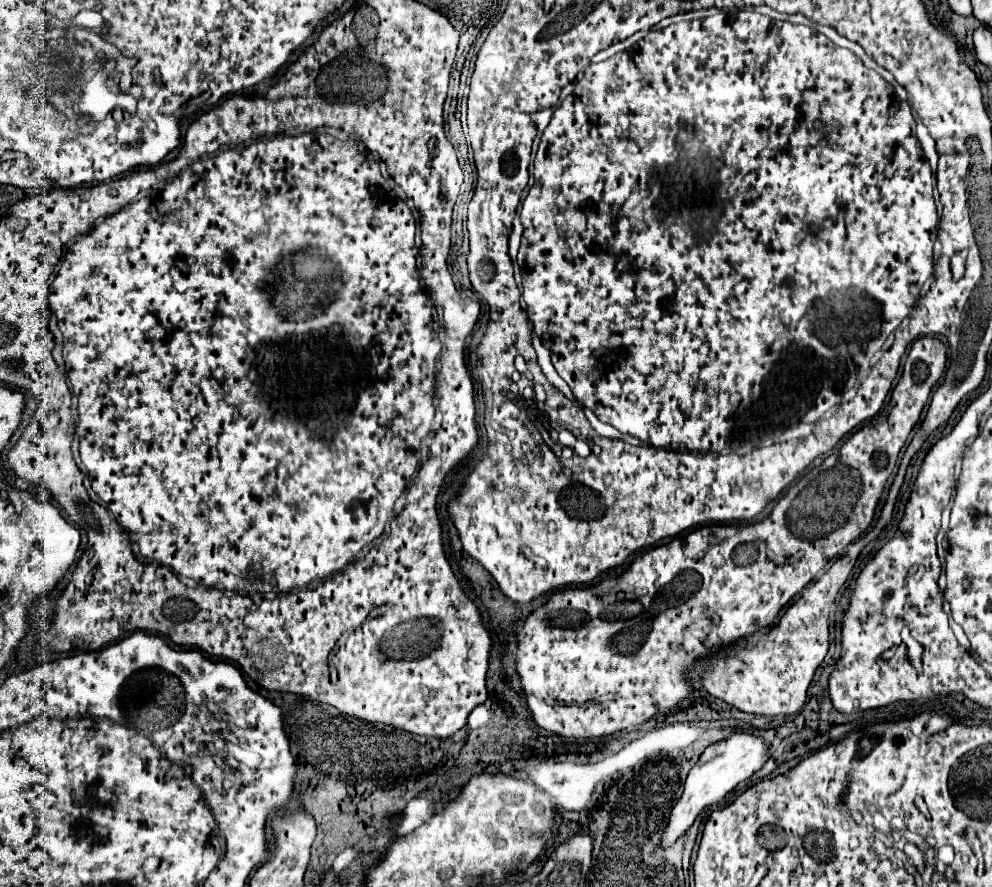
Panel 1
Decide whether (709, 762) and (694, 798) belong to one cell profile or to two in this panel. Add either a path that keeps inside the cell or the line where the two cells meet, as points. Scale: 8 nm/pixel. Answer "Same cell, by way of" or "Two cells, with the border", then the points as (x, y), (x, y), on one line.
Same cell, by way of (700, 781)

